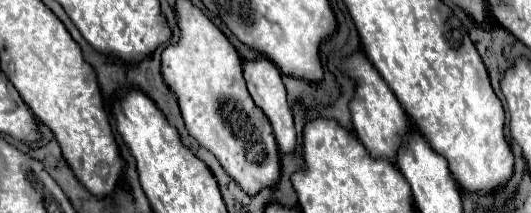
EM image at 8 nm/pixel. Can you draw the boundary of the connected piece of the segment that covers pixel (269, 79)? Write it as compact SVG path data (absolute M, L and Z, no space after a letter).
M248 61L244 63L244 79L254 103L272 123L280 151L292 153L296 147L296 131L278 67L274 63Z

